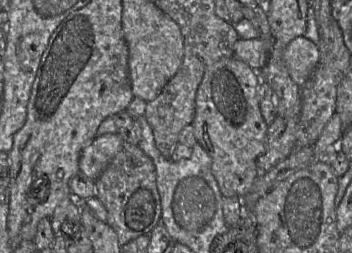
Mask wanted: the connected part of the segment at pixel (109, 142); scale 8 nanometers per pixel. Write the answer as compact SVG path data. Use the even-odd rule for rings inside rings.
M118 133L96 136L81 152L79 173L96 180L116 156L122 144Z

